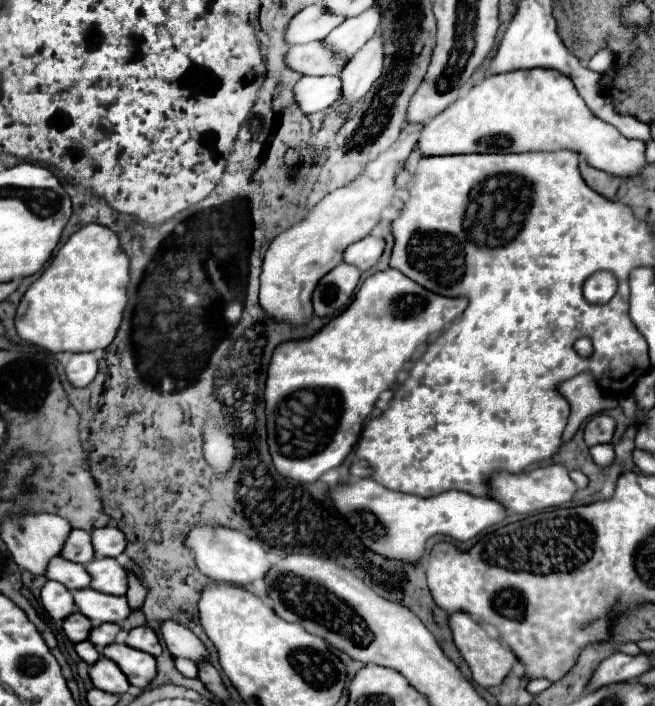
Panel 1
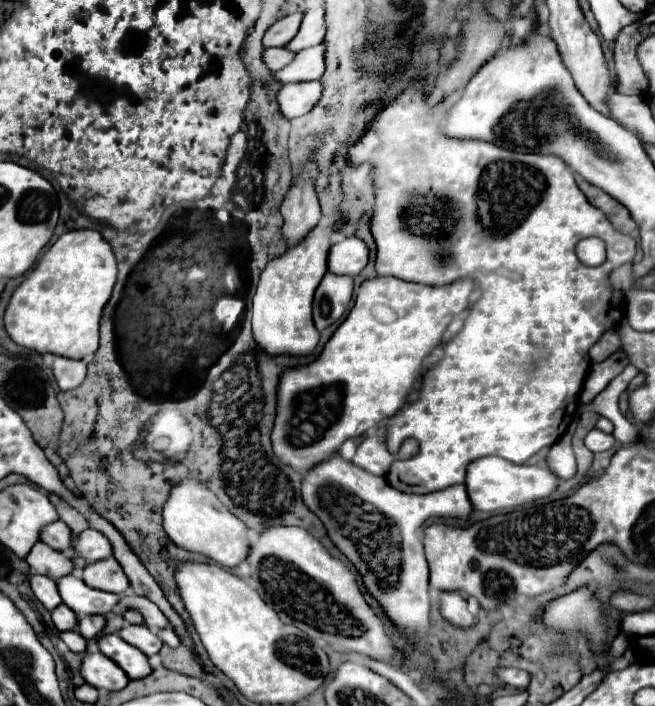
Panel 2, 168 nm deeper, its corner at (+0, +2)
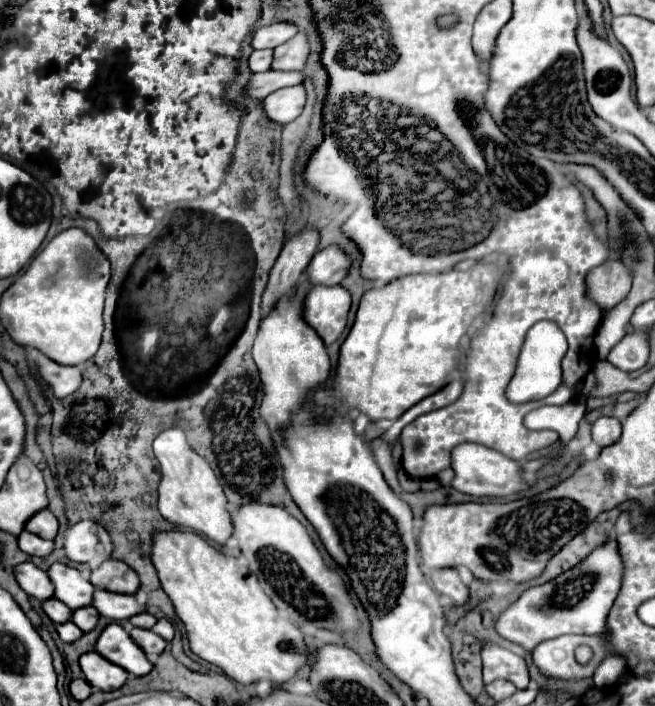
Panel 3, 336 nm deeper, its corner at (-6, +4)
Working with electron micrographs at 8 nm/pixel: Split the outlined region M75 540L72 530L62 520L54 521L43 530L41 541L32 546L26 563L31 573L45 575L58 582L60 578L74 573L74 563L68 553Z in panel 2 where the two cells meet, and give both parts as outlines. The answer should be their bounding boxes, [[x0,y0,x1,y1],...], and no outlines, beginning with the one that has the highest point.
[[41,520,75,553],[25,540,74,582]]

